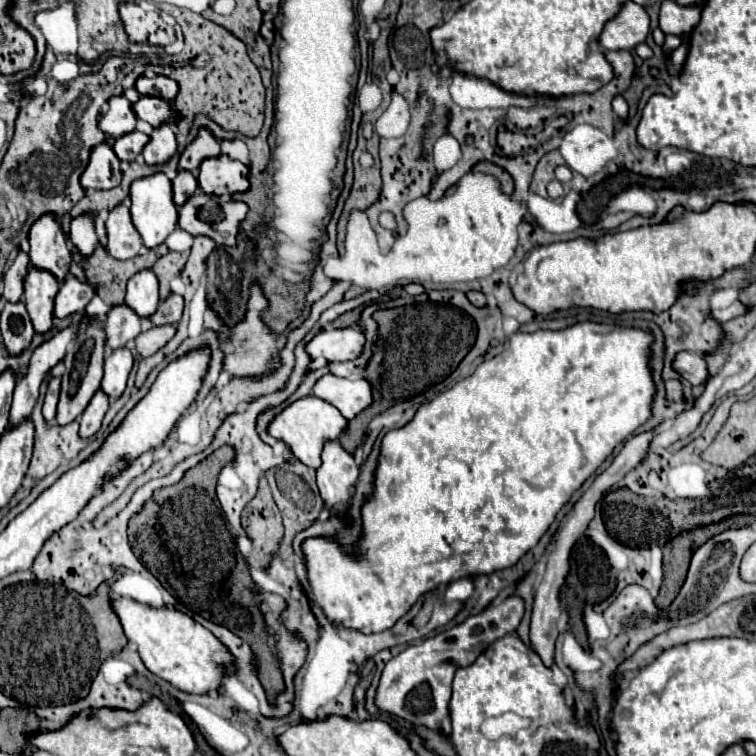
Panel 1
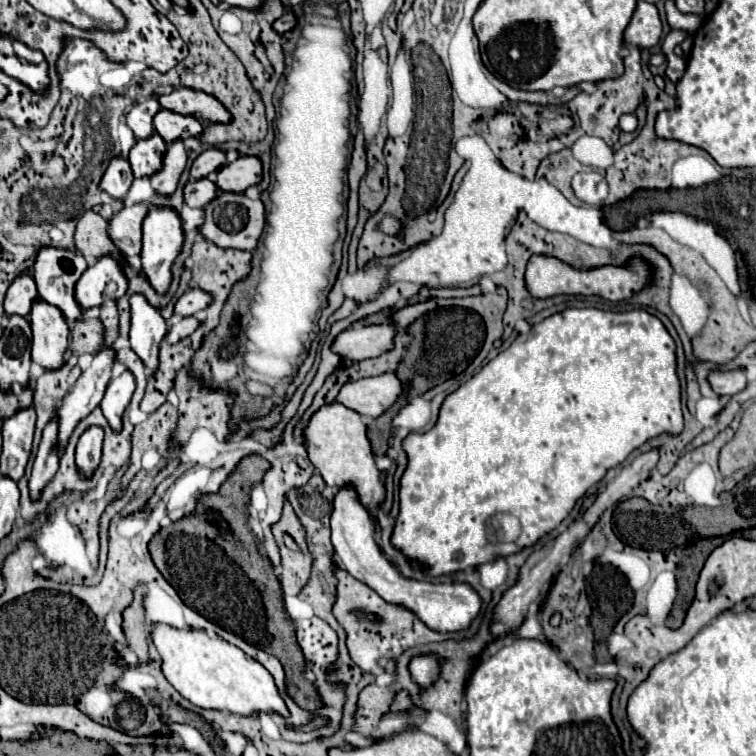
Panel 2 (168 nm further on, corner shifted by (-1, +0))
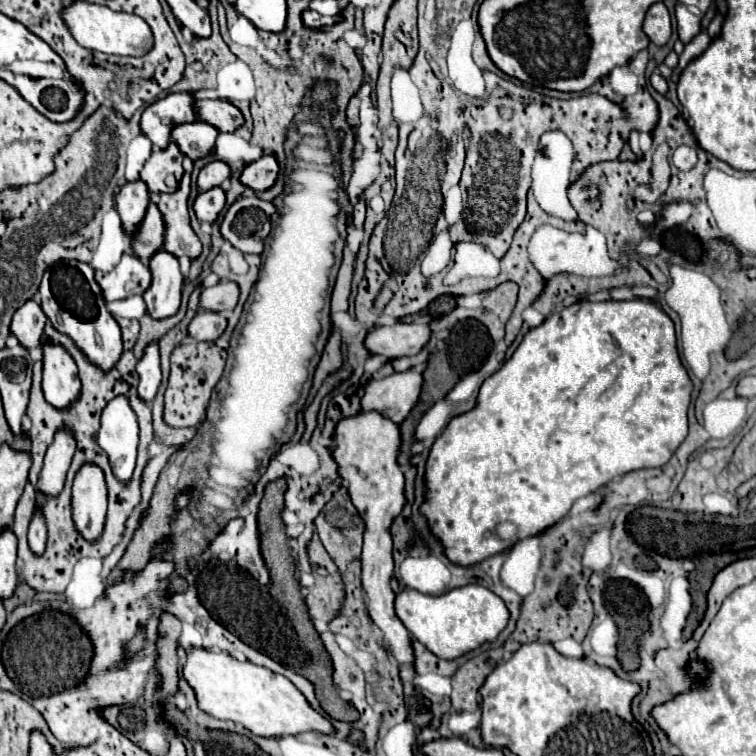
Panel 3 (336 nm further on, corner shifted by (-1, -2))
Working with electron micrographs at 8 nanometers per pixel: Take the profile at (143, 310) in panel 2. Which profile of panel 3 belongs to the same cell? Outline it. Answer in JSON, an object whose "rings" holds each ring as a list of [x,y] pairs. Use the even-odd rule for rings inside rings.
{"rings":[[[152,343],[146,347],[146,355],[138,361],[136,367],[138,373],[138,397],[150,405],[152,399],[156,397],[156,391],[160,387],[160,355],[158,355],[158,345]]]}

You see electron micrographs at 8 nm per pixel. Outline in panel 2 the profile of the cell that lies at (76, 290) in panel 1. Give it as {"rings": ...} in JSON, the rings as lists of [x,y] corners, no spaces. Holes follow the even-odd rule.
{"rings":[[[100,257],[76,283],[76,301],[82,309],[98,307],[106,299],[120,299],[128,289],[122,267],[112,257]]]}

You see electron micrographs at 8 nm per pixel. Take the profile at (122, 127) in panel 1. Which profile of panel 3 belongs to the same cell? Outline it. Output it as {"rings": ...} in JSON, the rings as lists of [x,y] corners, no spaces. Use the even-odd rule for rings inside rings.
{"rings":[[[170,93],[168,97],[152,103],[142,113],[142,133],[158,147],[166,149],[172,139],[172,129],[182,123],[196,121],[194,95],[192,93]]]}

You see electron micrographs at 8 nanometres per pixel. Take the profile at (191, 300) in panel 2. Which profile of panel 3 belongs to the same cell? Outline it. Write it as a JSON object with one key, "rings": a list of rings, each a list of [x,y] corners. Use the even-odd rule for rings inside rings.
{"rings":[[[220,281],[214,287],[208,287],[202,291],[200,297],[200,307],[204,309],[212,309],[212,311],[220,311],[220,313],[232,313],[236,303],[238,303],[238,283],[234,281]]]}

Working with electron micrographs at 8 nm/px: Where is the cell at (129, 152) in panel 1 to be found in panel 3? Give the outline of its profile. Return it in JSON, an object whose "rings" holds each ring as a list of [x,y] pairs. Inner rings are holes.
{"rings":[[[172,141],[168,145],[168,149],[152,153],[152,157],[146,161],[140,177],[152,193],[164,193],[164,191],[168,191],[168,187],[164,183],[166,175],[174,175],[174,177],[182,179],[182,175],[184,175],[182,161],[184,161],[184,155],[180,153],[178,145]]]}

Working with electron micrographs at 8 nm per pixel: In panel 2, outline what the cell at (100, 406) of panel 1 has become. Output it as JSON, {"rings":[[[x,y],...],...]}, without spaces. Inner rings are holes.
{"rings":[[[98,425],[88,427],[76,445],[76,465],[84,475],[90,475],[102,457],[102,439],[104,439],[104,431]]]}

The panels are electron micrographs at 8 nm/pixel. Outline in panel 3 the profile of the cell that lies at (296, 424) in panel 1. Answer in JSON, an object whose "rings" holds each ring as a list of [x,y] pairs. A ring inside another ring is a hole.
{"rings":[[[360,413],[356,417],[342,419],[336,425],[336,449],[332,455],[338,463],[340,477],[348,483],[348,491],[356,509],[360,511],[362,519],[366,521],[368,531],[364,533],[364,549],[362,549],[362,585],[368,595],[368,613],[374,625],[384,633],[386,649],[394,655],[400,667],[400,679],[404,683],[404,699],[406,709],[410,711],[416,735],[426,729],[432,721],[430,701],[416,691],[414,677],[414,647],[412,647],[412,633],[404,627],[398,619],[394,609],[396,599],[396,585],[394,585],[394,561],[392,561],[392,539],[390,539],[390,523],[394,517],[404,509],[404,473],[398,465],[400,455],[400,425],[382,417],[380,413]]]}

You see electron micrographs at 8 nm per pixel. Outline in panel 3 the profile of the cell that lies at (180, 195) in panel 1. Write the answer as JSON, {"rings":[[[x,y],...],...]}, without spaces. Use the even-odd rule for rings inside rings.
{"rings":[[[214,187],[212,191],[204,191],[196,197],[194,201],[194,211],[198,215],[200,221],[206,221],[206,223],[214,223],[220,215],[220,211],[224,209],[226,205],[226,195],[220,187]]]}

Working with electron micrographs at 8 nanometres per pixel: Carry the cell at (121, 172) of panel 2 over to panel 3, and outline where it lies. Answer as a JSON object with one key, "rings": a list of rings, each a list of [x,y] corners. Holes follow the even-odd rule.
{"rings":[[[144,181],[126,183],[120,191],[120,195],[116,197],[116,211],[126,227],[128,237],[132,237],[138,231],[138,227],[146,215],[148,203],[150,203],[150,191]]]}

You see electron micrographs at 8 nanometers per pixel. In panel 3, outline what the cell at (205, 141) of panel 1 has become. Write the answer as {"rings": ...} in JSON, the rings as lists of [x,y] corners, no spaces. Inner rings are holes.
{"rings":[[[212,161],[198,175],[198,191],[208,191],[212,187],[220,187],[222,181],[228,177],[230,177],[230,167],[222,161]]]}

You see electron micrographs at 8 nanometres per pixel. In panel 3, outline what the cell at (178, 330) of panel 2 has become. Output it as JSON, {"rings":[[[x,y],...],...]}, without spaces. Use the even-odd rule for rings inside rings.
{"rings":[[[198,311],[198,315],[192,319],[188,331],[190,337],[198,341],[214,341],[226,331],[226,317],[216,311]]]}

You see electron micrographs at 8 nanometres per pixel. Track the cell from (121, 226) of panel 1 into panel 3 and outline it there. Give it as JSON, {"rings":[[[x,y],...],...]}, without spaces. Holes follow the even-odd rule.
{"rings":[[[150,203],[148,215],[144,217],[144,223],[140,225],[140,235],[132,239],[132,247],[136,255],[144,259],[144,263],[148,263],[152,255],[164,247],[164,233],[166,233],[166,225],[164,225],[162,213],[156,203]]]}

